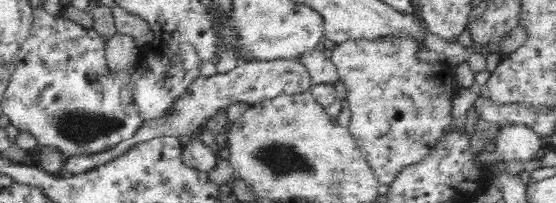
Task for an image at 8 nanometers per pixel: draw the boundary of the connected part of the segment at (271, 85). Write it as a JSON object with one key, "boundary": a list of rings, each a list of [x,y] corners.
{"boundary":[[[274,59],[269,62],[250,61],[241,63],[226,74],[215,74],[211,77],[200,76],[189,84],[189,88],[173,101],[173,106],[159,118],[144,120],[141,128],[127,140],[120,142],[106,150],[95,154],[77,154],[76,157],[66,156],[64,159],[64,170],[69,174],[81,174],[97,168],[101,164],[107,164],[118,156],[129,152],[135,144],[159,137],[179,137],[183,135],[197,134],[201,125],[205,125],[210,118],[218,112],[226,111],[233,101],[247,102],[250,105],[261,102],[279,95],[297,95],[308,92],[314,83],[307,68],[296,60]]]}

